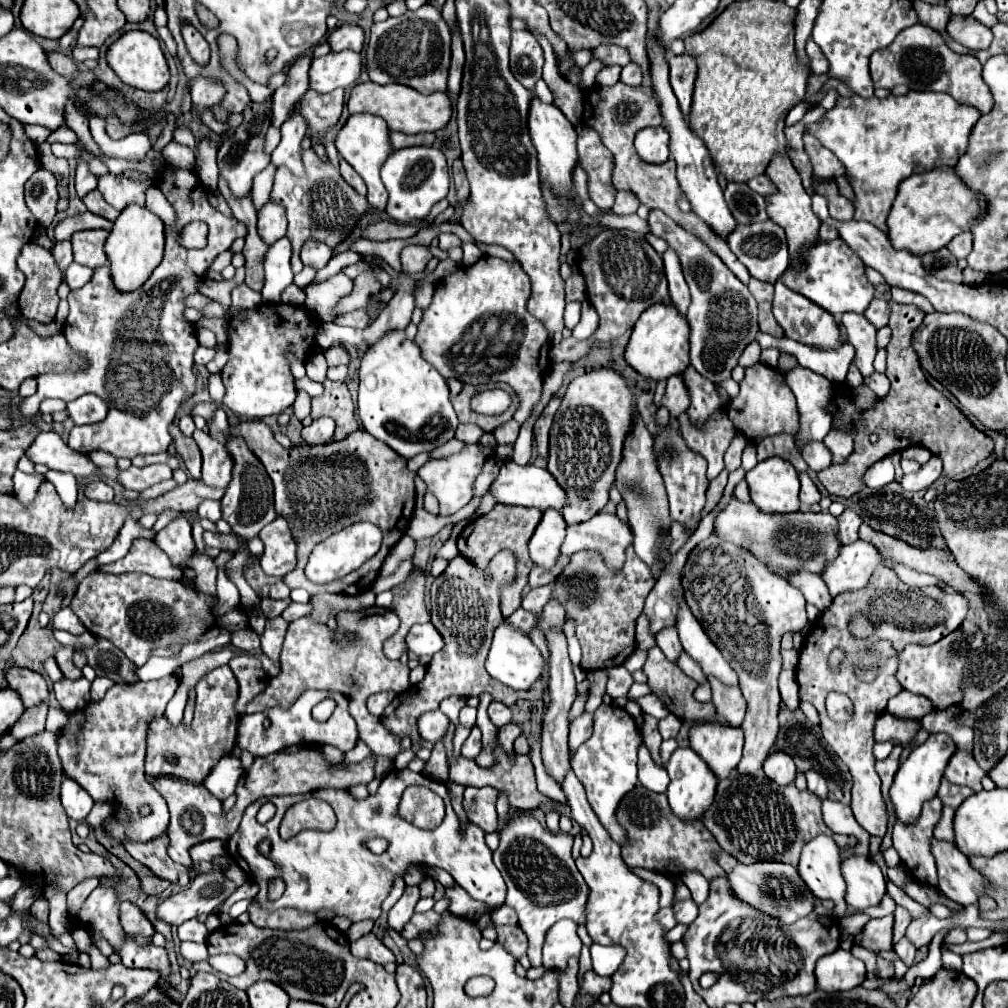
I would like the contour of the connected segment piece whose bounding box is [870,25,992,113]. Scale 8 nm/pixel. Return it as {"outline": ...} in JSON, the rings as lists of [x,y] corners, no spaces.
{"outline":[[[912,25],[898,33],[898,37],[884,49],[874,51],[870,57],[870,75],[874,87],[894,89],[896,85],[906,85],[914,89],[928,89],[928,91],[942,91],[952,95],[958,103],[974,105],[988,113],[992,109],[992,93],[988,85],[982,81],[982,65],[974,55],[960,55],[954,53],[942,37],[926,27],[926,25]]]}

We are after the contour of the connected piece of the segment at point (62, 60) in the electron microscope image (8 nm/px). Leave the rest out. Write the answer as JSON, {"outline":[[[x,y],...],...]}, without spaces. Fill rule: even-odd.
{"outline":[[[48,51],[46,55],[48,55],[50,67],[52,67],[54,71],[58,71],[58,73],[68,75],[68,73],[76,73],[76,71],[78,71],[76,65],[74,65],[74,61],[72,61],[70,57],[66,57],[66,55],[62,55],[62,53],[56,53],[56,51]]]}

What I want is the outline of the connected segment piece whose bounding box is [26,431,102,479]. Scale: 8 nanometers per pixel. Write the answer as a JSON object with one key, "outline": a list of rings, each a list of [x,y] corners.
{"outline":[[[42,431],[42,433],[38,433],[38,437],[34,439],[34,443],[28,447],[26,455],[34,463],[42,463],[48,469],[72,473],[76,479],[84,479],[84,477],[92,477],[92,475],[100,475],[102,473],[90,461],[90,457],[86,457],[86,455],[70,449],[62,441],[62,437],[58,433],[54,433],[54,431]]]}

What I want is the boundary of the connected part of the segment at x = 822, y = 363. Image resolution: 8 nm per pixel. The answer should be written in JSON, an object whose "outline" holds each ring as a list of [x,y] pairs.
{"outline":[[[761,331],[757,333],[756,340],[762,349],[775,347],[780,352],[796,355],[802,367],[808,367],[822,377],[826,377],[828,381],[844,381],[850,361],[854,359],[854,349],[852,345],[846,343],[836,351],[818,351],[814,347],[806,347],[787,337],[776,339]]]}

